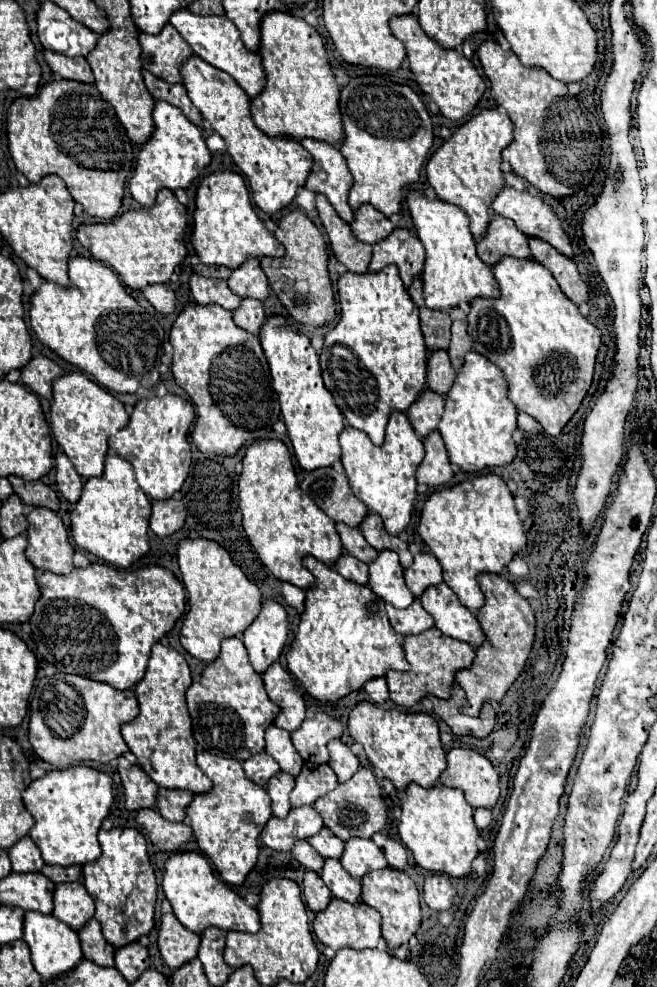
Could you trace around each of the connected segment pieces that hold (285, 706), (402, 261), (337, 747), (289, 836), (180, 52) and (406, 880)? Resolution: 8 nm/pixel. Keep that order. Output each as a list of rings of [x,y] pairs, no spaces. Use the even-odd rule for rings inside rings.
[[[279,662],[269,668],[263,676],[269,698],[279,706],[279,714],[275,718],[275,726],[293,732],[305,720],[305,700],[291,676]]]
[[[395,228],[381,244],[373,244],[371,272],[381,270],[387,264],[397,264],[405,288],[409,288],[413,276],[419,276],[425,262],[425,248],[417,240],[417,234],[407,228]]]
[[[331,740],[329,742],[329,756],[331,758],[329,758],[327,764],[333,768],[339,782],[347,782],[359,768],[357,756],[341,740]]]
[[[299,806],[291,808],[287,818],[271,816],[261,832],[261,840],[273,850],[289,852],[295,840],[315,836],[321,830],[321,826],[323,820],[313,806]]]
[[[165,24],[159,34],[141,32],[139,44],[143,50],[141,64],[145,70],[165,82],[181,82],[179,64],[189,58],[193,50],[171,24]]]
[[[395,868],[369,872],[369,876],[361,878],[361,888],[363,888],[363,902],[379,910],[383,916],[381,930],[383,930],[383,938],[387,940],[389,948],[397,948],[405,944],[417,932],[421,924],[419,892],[417,892],[415,882],[409,878],[409,874],[405,874],[403,870],[395,870]]]

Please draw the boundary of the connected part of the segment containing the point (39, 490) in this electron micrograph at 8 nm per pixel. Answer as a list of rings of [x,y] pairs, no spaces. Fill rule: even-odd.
[[[9,476],[7,478],[15,490],[15,494],[21,498],[23,504],[29,504],[29,506],[45,506],[45,508],[51,508],[51,510],[57,510],[59,508],[59,498],[57,498],[57,492],[43,484],[41,480],[33,480],[33,482],[27,482],[27,480],[21,480],[19,476]]]

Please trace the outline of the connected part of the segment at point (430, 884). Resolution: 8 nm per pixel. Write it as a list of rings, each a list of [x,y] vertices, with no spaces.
[[[431,874],[423,884],[425,904],[435,912],[445,912],[451,908],[451,900],[455,896],[455,888],[445,874]]]

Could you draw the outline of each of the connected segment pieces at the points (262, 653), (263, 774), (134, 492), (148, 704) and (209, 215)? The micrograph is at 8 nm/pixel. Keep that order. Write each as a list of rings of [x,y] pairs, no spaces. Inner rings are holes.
[[[273,598],[263,600],[259,616],[241,636],[249,652],[251,666],[259,674],[263,674],[275,660],[279,660],[279,654],[287,644],[287,632],[289,622],[285,606]]]
[[[265,752],[253,754],[249,760],[243,762],[243,770],[249,780],[253,780],[259,786],[267,786],[269,778],[279,772],[279,764]]]
[[[107,452],[103,474],[83,484],[81,498],[71,510],[71,536],[81,550],[117,568],[127,568],[149,550],[149,516],[151,500],[141,492],[133,476],[133,466],[117,454]]]
[[[155,644],[151,650],[149,666],[141,682],[135,686],[139,700],[139,714],[135,720],[121,726],[121,734],[129,750],[137,756],[139,766],[151,776],[151,780],[163,788],[185,788],[195,794],[211,790],[211,780],[195,764],[195,738],[191,730],[191,718],[185,704],[185,690],[191,684],[191,672],[185,658],[169,646]]]
[[[213,172],[199,182],[195,192],[191,244],[203,264],[217,264],[227,268],[241,266],[249,256],[263,258],[285,254],[285,248],[255,214],[245,180],[235,172]]]

